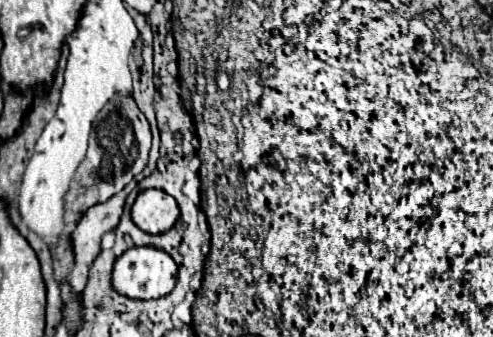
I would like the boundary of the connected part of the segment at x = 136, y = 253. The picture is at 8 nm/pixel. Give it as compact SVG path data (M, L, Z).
M132 247L128 251L124 251L116 263L114 263L114 271L112 271L112 287L130 299L158 299L168 295L178 279L178 265L174 263L174 259L156 247Z

